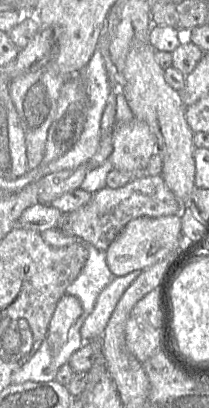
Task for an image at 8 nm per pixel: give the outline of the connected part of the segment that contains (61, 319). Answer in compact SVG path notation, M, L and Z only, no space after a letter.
M65 294L60 298L46 336L53 354L56 354L66 343L69 329L79 319L82 312L83 308L77 297Z

